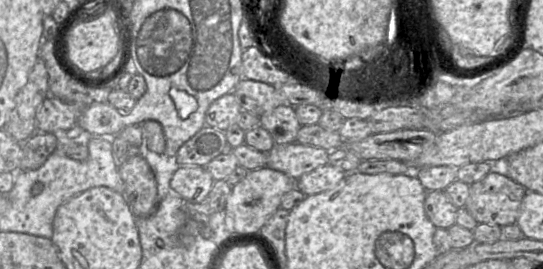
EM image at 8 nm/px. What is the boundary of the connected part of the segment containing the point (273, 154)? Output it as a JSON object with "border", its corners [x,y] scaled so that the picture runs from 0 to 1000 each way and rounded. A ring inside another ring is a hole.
{"border":[[[541,528],[505,535],[492,569],[492,621],[517,636],[545,673],[552,654],[604,606],[606,561]]]}

